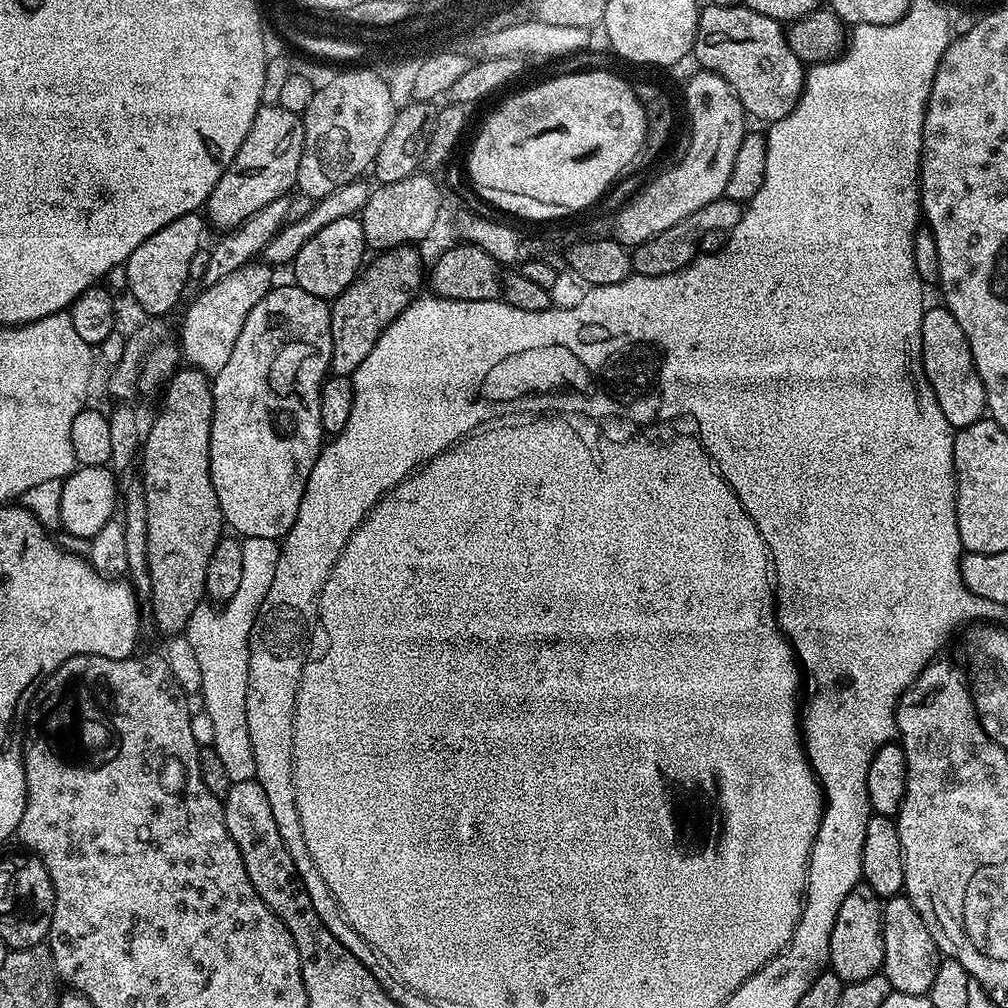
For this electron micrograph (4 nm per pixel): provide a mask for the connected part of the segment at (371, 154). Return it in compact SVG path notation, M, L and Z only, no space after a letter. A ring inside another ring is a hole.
M352 66L349 72L333 75L310 98L310 106L302 114L304 145L302 162L298 162L296 188L309 201L315 202L334 194L342 186L361 179L364 171L376 163L378 146L390 134L394 115L394 97L384 83L381 73Z

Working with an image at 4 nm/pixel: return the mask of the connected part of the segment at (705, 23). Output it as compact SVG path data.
M714 2L709 3L709 8L701 7L694 53L703 71L718 74L728 83L730 90L734 90L738 102L742 102L745 113L749 117L757 116L758 119L764 120L763 122L786 118L786 114L790 114L790 110L794 108L800 100L801 93L804 92L806 65L804 61L797 58L794 50L790 50L788 37L781 21L766 18L749 8L718 6Z

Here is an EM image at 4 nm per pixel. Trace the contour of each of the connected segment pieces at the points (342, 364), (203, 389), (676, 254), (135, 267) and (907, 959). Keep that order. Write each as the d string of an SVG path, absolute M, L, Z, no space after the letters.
M405 246L381 251L377 255L380 257L372 265L369 263L356 277L355 282L343 294L331 301L330 362L328 363L331 375L351 377L352 373L358 370L358 366L366 362L366 354L374 350L374 342L378 342L386 326L390 326L390 322L394 322L394 318L398 318L398 314L402 314L402 310L406 310L406 306L416 299L421 291L420 283L423 280L425 283L426 280L426 264L420 261L420 250L416 246Z
M184 366L181 367L163 385L160 396L160 409L156 412L156 417L152 420L152 425L147 425L146 435L142 440L142 465L143 480L145 486L146 500L146 538L148 539L148 568L150 574L150 586L152 587L152 620L161 628L165 634L180 634L187 629L190 622L190 614L205 599L204 583L206 582L206 566L210 562L210 554L214 554L216 543L220 541L222 529L225 527L224 516L220 513L218 506L218 494L214 494L214 482L210 478L210 426L212 425L212 385L210 377L200 372L199 369Z
M727 198L710 202L707 206L702 206L702 210L694 210L694 214L682 218L678 226L670 226L670 230L662 230L662 234L654 234L654 238L637 244L631 249L633 273L638 276L661 276L682 270L690 261L696 259L699 243L707 233L731 232L734 226L738 226L743 213L741 201Z
M200 212L182 214L182 218L174 218L170 226L162 226L158 234L150 234L134 254L130 254L128 263L124 265L128 275L129 297L136 299L136 304L144 312L149 312L152 318L164 318L164 315L175 306L184 292L184 287L190 284L190 261L202 246L200 240L204 236L206 220Z
M907 895L887 897L883 905L884 967L882 975L890 982L893 992L927 996L930 986L934 986L934 978L938 974L938 966L942 959L940 947L934 942L930 930L926 930L926 922L922 922L918 910L908 901Z

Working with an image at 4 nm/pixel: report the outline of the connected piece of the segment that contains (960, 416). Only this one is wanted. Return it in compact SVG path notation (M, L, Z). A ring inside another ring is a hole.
M928 306L924 309L922 362L926 378L934 390L934 398L938 398L938 406L942 406L942 414L946 414L946 422L950 422L953 430L963 430L982 419L988 407L986 390L974 366L970 342L966 342L966 334L962 334L958 318L954 318L948 308Z

